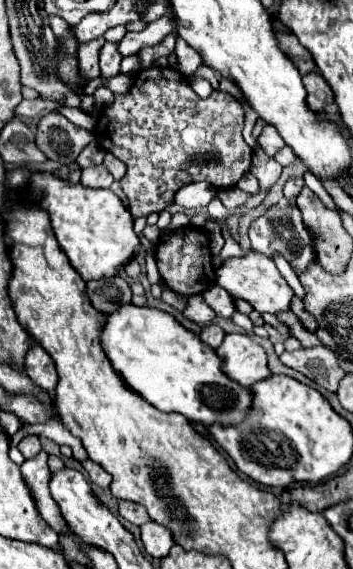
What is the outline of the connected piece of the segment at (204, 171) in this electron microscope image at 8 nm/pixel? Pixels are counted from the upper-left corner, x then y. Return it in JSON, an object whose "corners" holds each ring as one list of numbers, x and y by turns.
{"corners":[[151,67,135,75,135,83,127,95,115,95,115,103,101,111,97,119,95,137,99,145,111,151,117,159,127,165,127,173,119,181,133,217,143,217,149,213,159,213,171,205,171,195,179,189,181,183,207,181,213,187,233,187,251,167,253,149,245,143,243,131,243,109,239,103,221,91,213,91,209,97,201,99,187,77,167,79,169,69]]}

